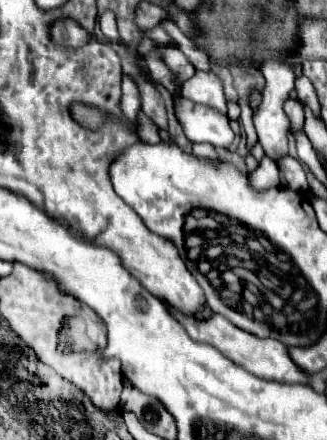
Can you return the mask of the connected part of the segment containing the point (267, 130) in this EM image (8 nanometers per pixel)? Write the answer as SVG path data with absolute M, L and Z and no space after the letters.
M265 60L263 68L261 68L263 76L265 76L265 88L263 88L263 102L253 118L253 124L255 124L255 130L257 130L257 136L259 136L259 142L265 150L265 154L273 160L281 158L281 156L287 156L287 136L289 136L289 118L283 110L283 104L287 102L287 98L291 96L293 92L293 82L295 82L295 72L291 66L287 64L281 64L277 60Z

